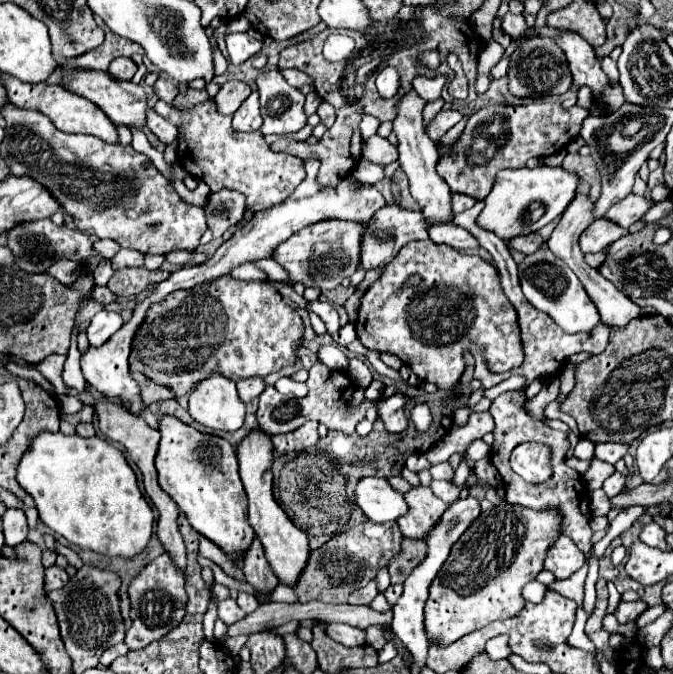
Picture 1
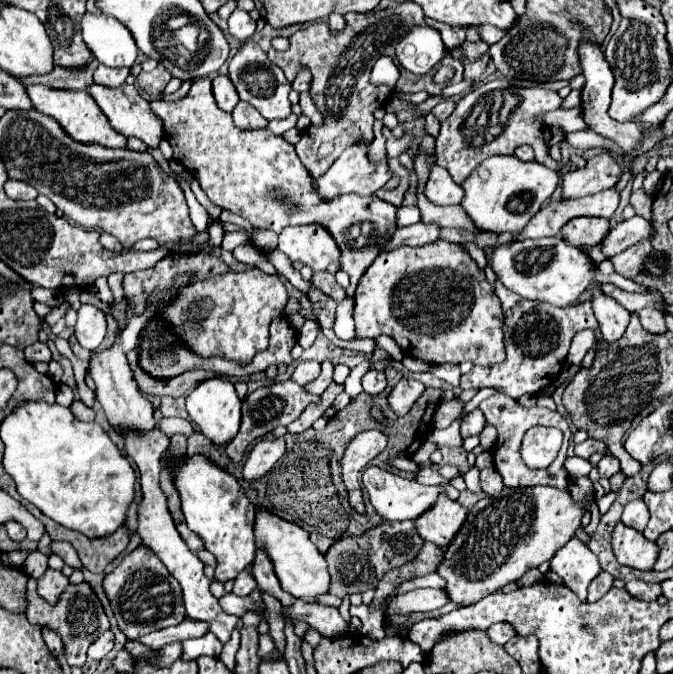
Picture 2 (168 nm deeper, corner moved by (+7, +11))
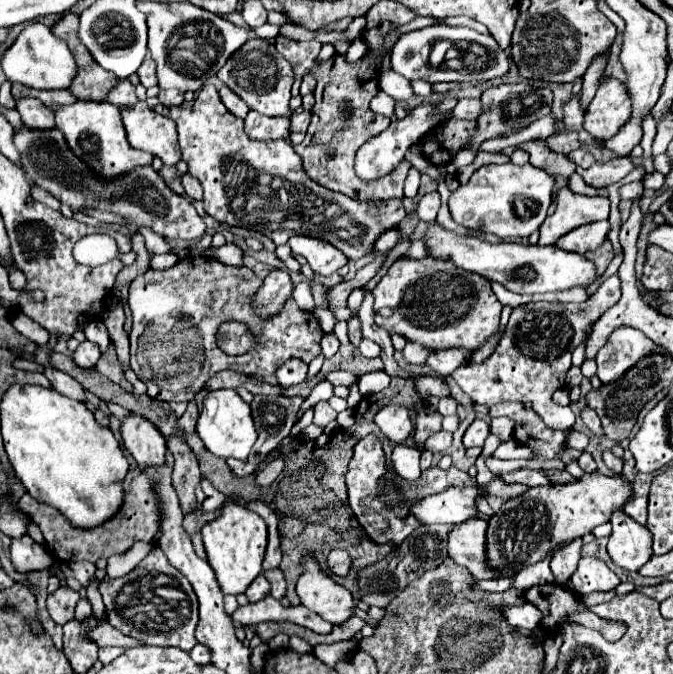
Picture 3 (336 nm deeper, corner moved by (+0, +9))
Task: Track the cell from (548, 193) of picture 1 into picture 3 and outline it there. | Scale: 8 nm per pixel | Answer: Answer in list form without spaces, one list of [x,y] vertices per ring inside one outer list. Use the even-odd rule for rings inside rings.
[[[487,164],[481,166],[467,184],[451,192],[449,212],[457,224],[469,230],[483,230],[499,238],[527,238],[547,218],[553,184],[555,178],[533,164]]]

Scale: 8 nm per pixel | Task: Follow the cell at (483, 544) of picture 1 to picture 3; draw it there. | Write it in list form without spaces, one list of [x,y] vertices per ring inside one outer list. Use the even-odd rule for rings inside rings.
[[[585,474],[573,484],[529,488],[521,496],[503,502],[501,510],[489,518],[485,532],[487,566],[497,572],[499,578],[513,578],[523,568],[547,558],[551,550],[589,534],[599,524],[605,524],[631,494],[633,490],[627,480],[603,474]]]

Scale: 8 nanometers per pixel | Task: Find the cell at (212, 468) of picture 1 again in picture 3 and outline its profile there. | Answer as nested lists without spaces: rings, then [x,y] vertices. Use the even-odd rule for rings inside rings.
[[[225,500],[221,514],[201,528],[207,560],[217,576],[217,582],[225,594],[241,594],[261,574],[261,564],[267,546],[267,524],[255,512],[247,510],[241,502]]]

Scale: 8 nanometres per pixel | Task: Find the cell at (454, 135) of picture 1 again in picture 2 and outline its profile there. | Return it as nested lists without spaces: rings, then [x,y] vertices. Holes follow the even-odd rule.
[[[434,166],[432,172],[429,174],[428,182],[426,182],[426,188],[424,188],[424,196],[432,202],[432,204],[440,204],[440,206],[446,206],[446,204],[460,204],[462,202],[462,188],[450,178],[450,174],[440,168],[440,166]]]

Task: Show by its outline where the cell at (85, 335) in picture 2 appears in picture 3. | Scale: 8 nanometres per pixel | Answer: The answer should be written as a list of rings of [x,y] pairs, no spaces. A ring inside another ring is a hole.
[[[85,340],[85,342],[81,342],[79,348],[75,350],[73,360],[75,360],[77,366],[81,366],[81,368],[93,368],[95,362],[97,362],[97,358],[99,358],[99,354],[101,354],[99,346],[93,344],[93,342],[89,342],[89,340]]]

